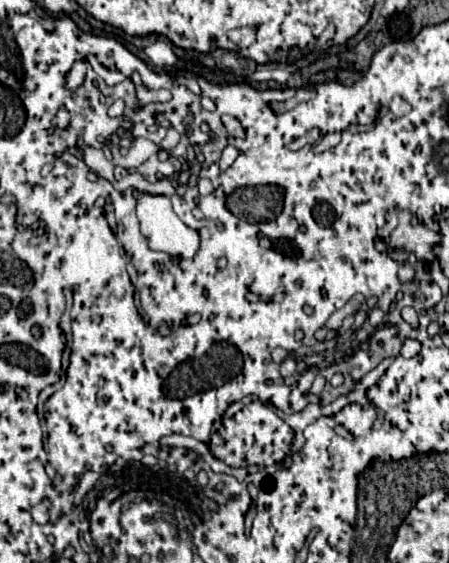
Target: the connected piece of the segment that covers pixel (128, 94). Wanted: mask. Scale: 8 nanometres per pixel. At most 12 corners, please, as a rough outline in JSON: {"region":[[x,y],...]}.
{"region":[[130,80],[114,88],[112,98],[104,98],[104,104],[114,98],[124,98],[132,108],[136,102],[136,90]]}

